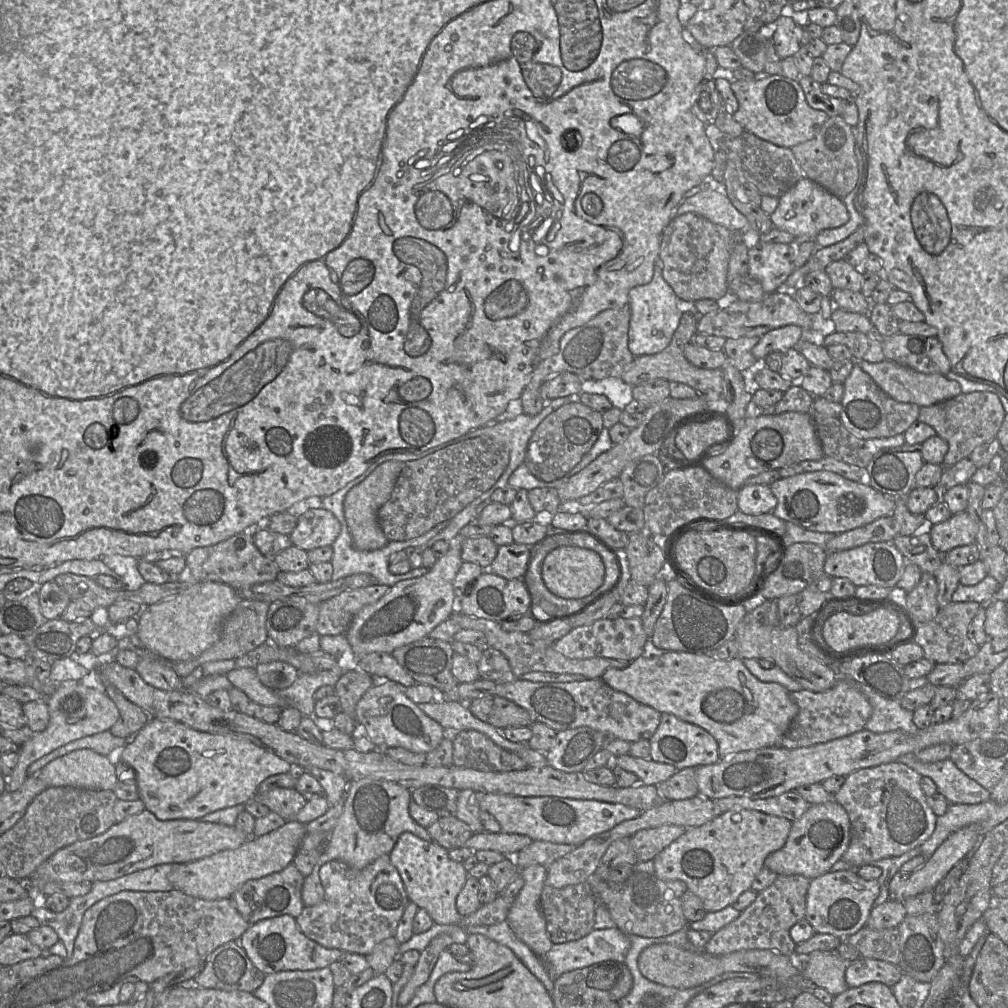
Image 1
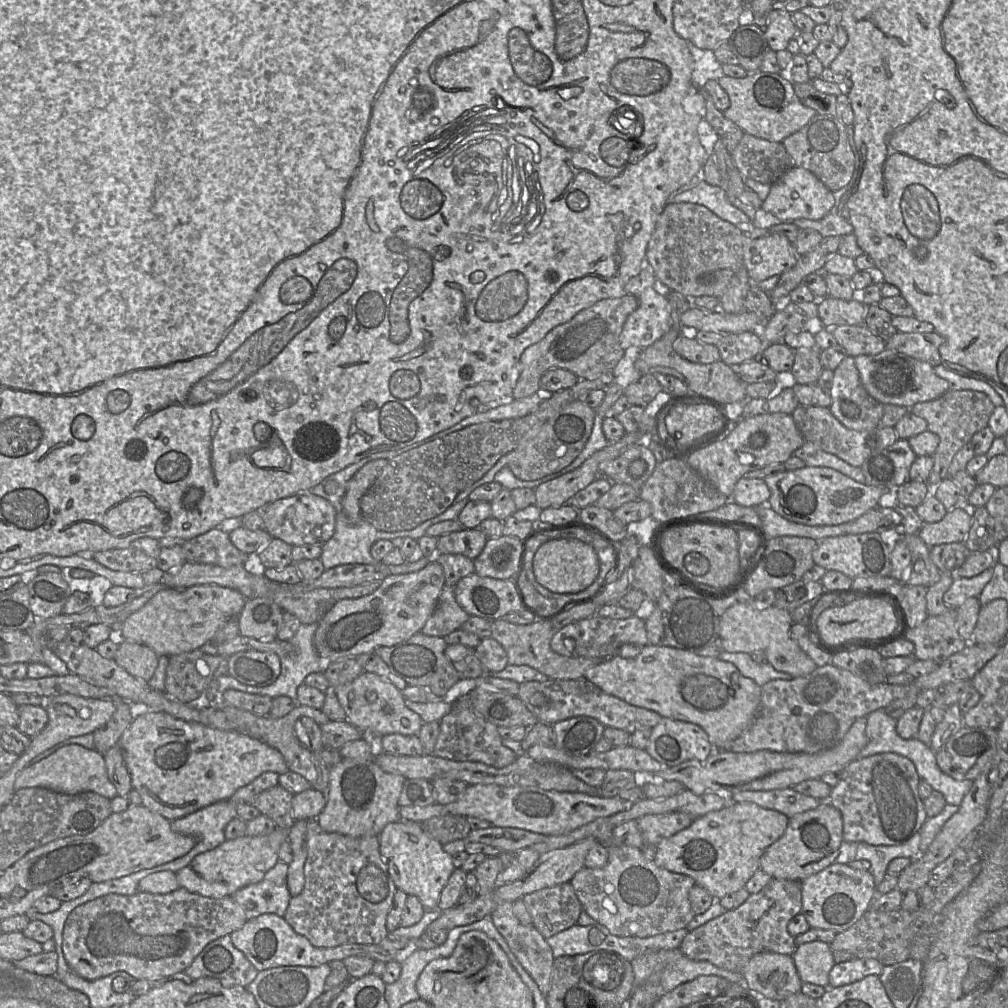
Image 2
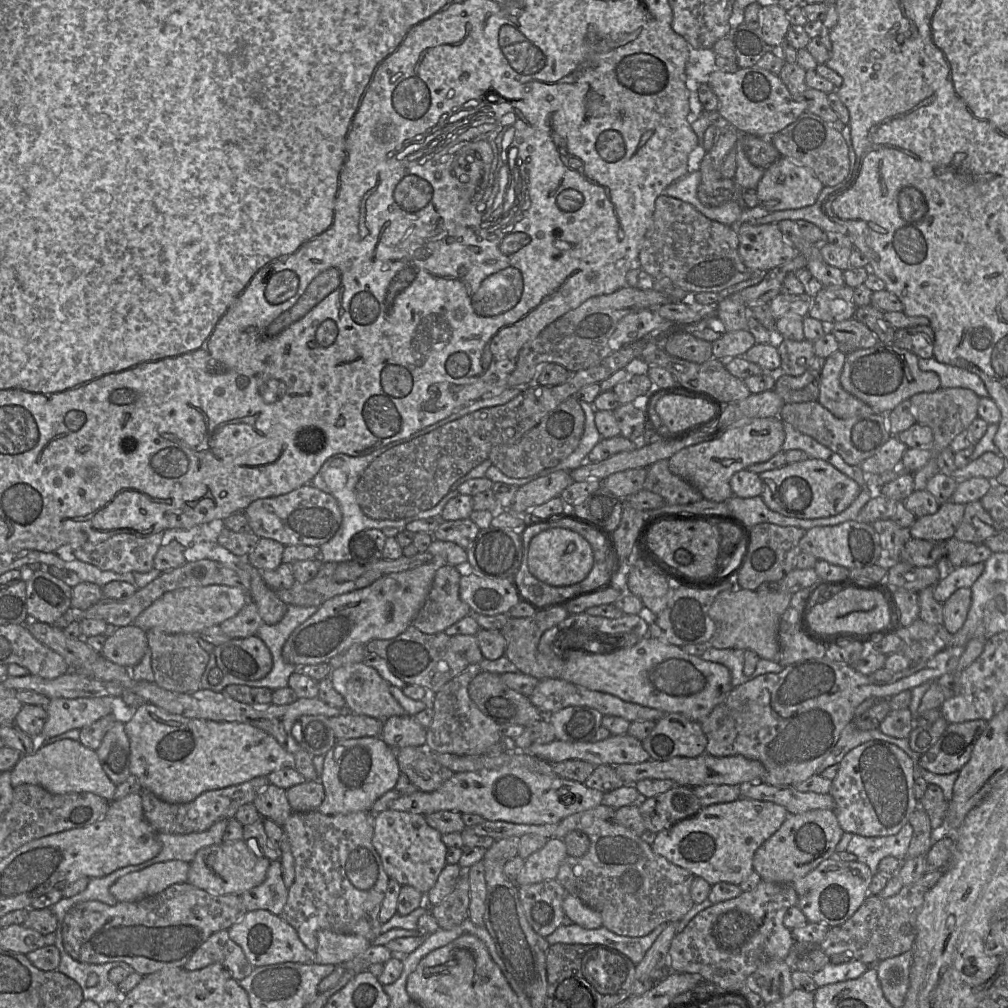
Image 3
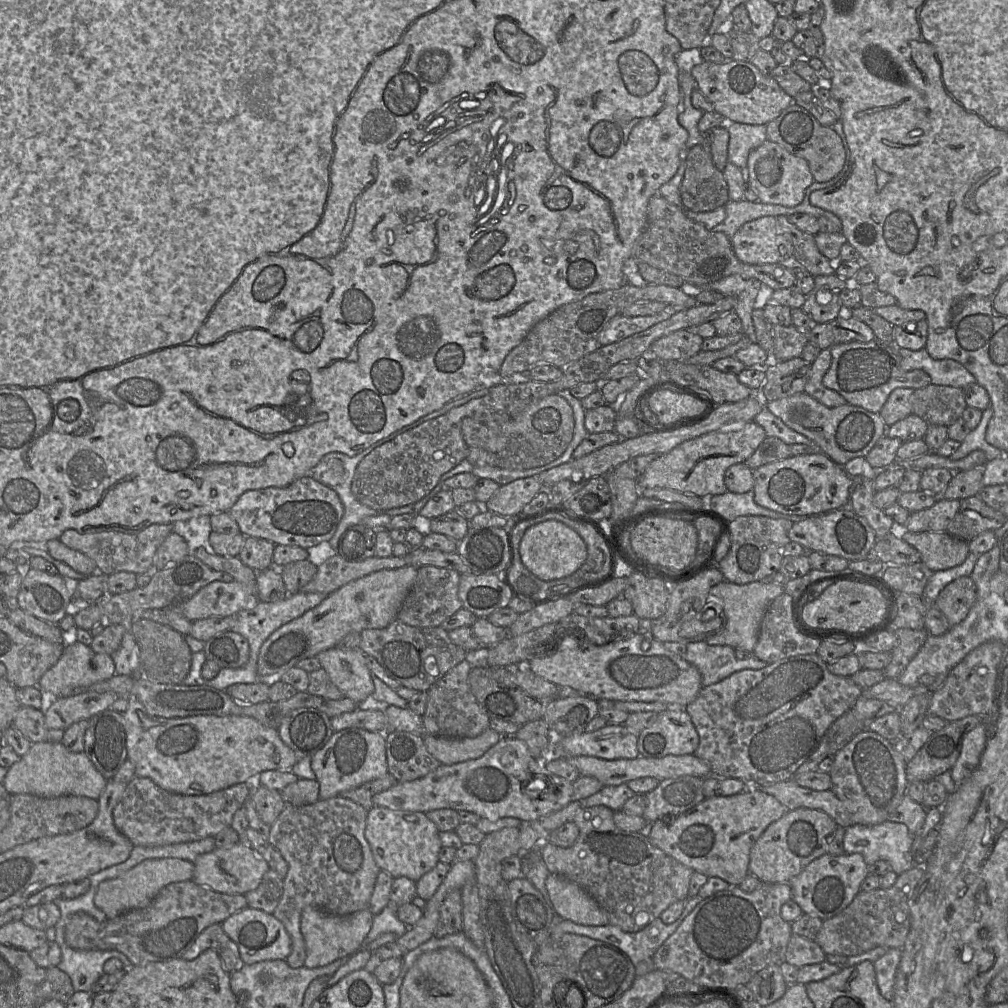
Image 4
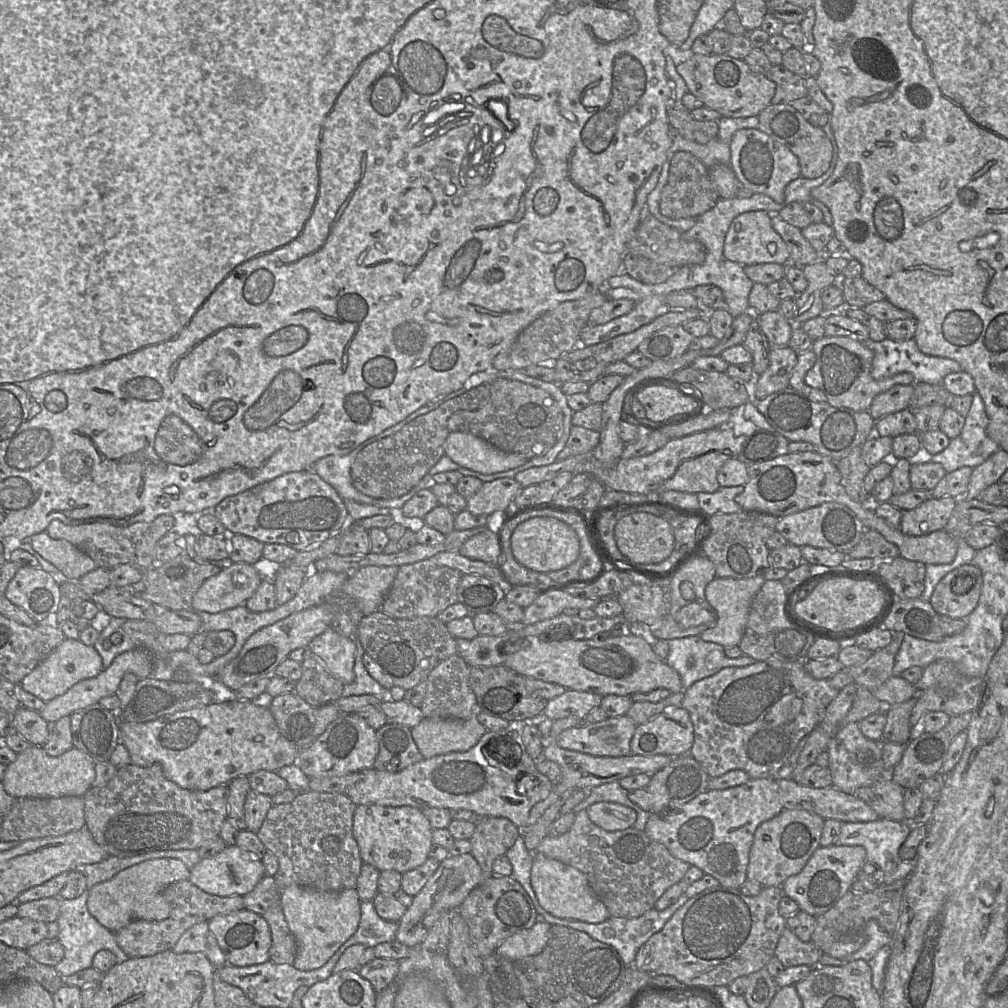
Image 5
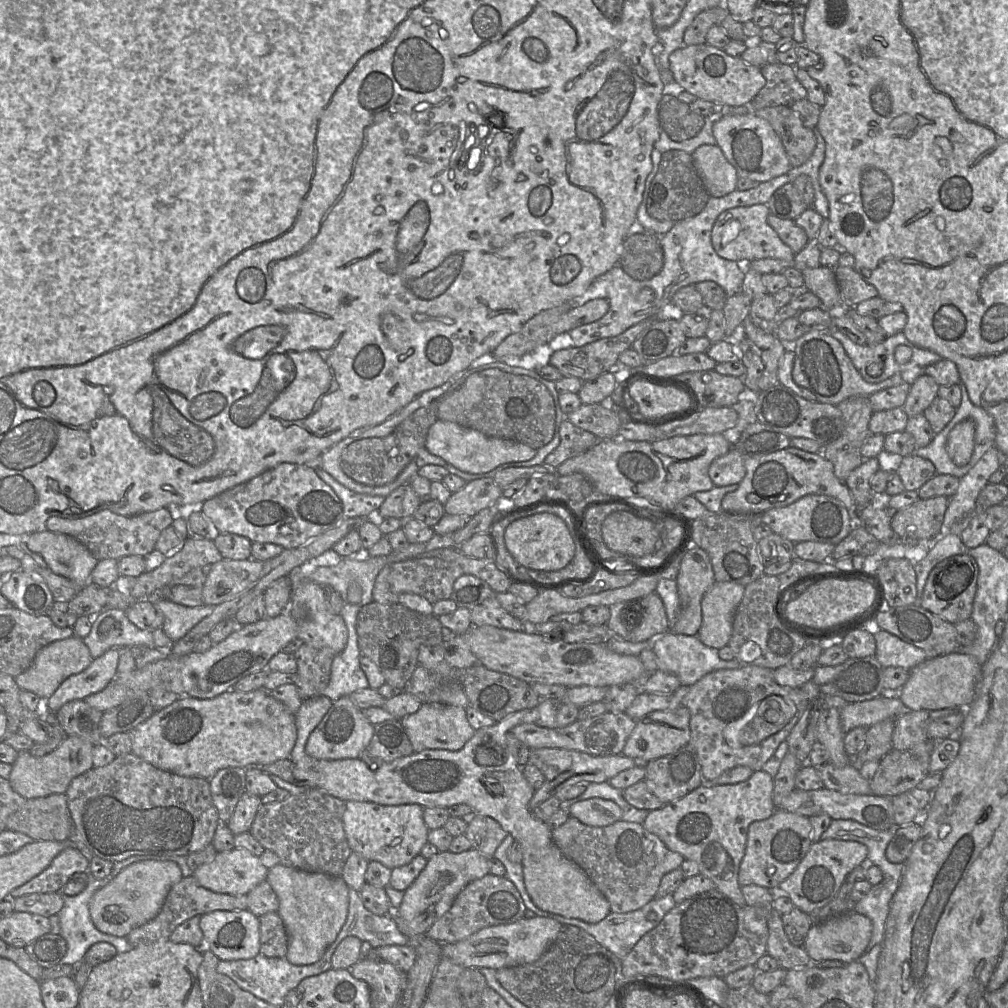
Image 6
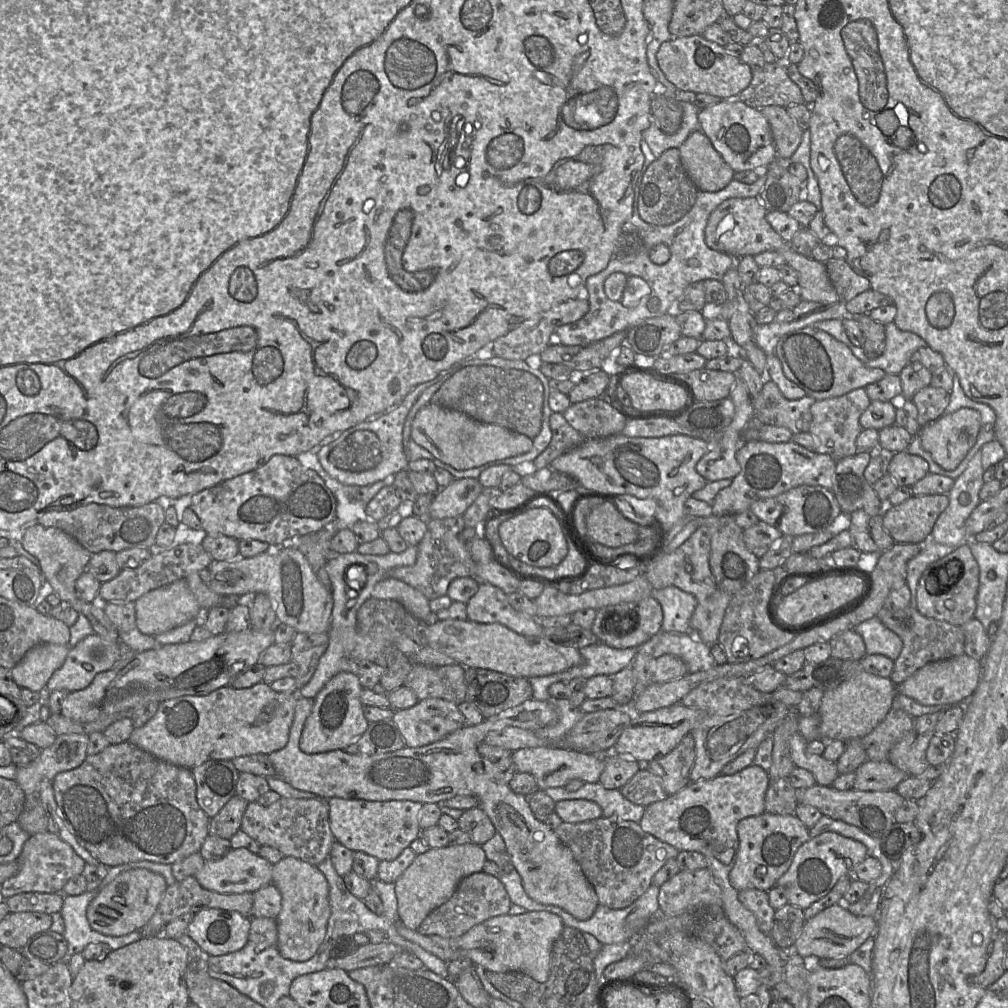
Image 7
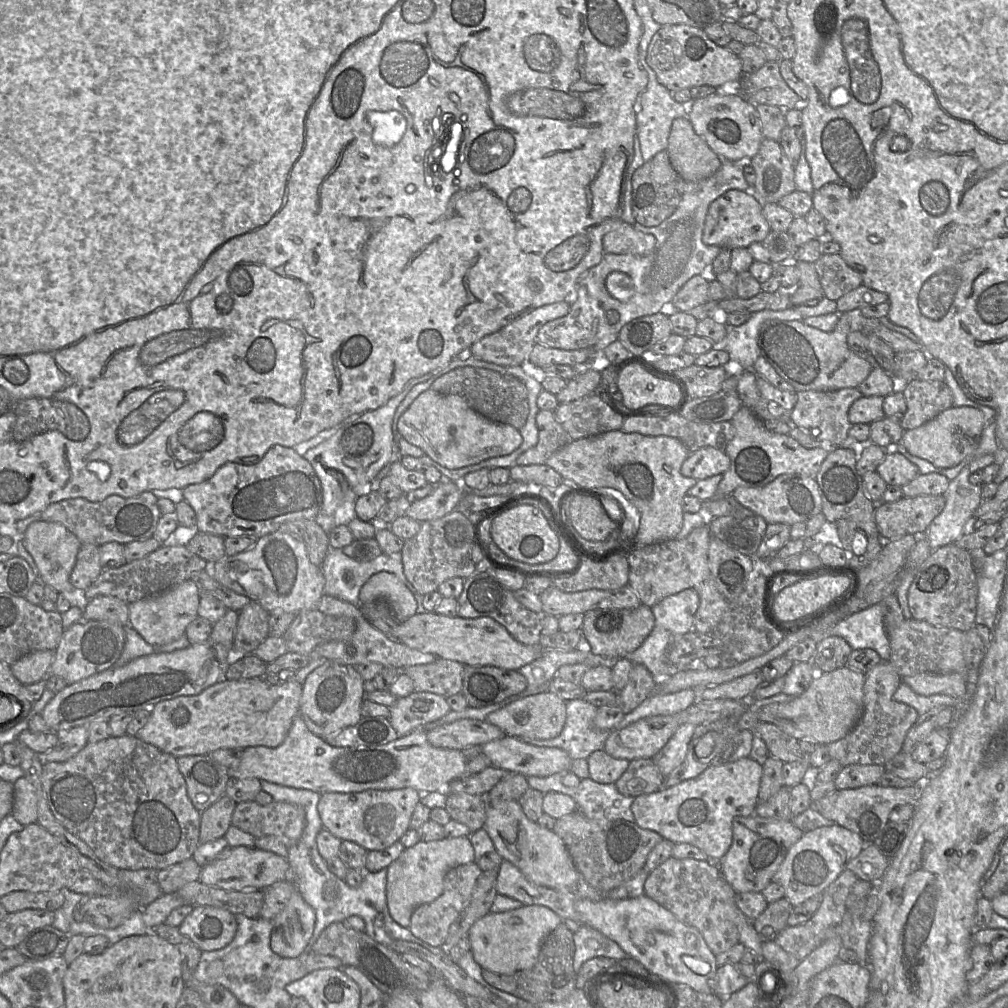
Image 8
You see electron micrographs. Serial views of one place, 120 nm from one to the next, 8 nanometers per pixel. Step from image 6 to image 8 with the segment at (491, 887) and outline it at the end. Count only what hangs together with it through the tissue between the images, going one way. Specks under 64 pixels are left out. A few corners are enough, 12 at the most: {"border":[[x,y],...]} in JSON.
{"border":[[459,865],[444,877],[442,894],[417,907],[409,929],[442,947],[468,906],[482,870]]}

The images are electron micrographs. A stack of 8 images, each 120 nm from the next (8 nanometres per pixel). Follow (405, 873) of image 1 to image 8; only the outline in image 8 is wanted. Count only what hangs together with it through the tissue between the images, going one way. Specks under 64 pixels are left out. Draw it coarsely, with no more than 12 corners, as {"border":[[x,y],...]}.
{"border":[[414,788],[321,794],[324,829],[367,851],[410,829]]}

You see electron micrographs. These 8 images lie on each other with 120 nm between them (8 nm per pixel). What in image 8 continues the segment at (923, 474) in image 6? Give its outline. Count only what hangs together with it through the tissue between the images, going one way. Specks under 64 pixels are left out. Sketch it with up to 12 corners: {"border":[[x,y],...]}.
{"border":[[892,448],[876,472],[888,485],[902,487],[919,468]]}

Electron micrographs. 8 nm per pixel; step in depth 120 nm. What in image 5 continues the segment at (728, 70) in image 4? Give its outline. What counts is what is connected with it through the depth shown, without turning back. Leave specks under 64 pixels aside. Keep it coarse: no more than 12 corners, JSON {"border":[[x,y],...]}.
{"border":[[694,54],[676,68],[723,117],[757,117],[776,84],[744,60]]}

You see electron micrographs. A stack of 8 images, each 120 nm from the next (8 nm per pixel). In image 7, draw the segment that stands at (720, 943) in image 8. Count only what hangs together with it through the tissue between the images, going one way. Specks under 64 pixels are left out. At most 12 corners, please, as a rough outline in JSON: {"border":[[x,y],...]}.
{"border":[[708,868],[679,871],[659,887],[658,916],[722,906]]}

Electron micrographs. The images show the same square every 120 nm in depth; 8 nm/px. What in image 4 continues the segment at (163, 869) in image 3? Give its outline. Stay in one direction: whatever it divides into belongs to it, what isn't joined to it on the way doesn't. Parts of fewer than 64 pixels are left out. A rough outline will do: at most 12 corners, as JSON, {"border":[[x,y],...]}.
{"border":[[145,860],[102,881],[93,902],[108,919],[147,906],[194,864]]}

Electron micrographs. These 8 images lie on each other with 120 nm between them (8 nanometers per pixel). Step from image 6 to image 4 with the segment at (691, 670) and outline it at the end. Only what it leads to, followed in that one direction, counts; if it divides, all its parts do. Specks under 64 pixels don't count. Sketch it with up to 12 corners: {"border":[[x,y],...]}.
{"border":[[687,644],[684,659],[703,687],[735,672],[768,665],[754,655],[737,659],[733,647]]}

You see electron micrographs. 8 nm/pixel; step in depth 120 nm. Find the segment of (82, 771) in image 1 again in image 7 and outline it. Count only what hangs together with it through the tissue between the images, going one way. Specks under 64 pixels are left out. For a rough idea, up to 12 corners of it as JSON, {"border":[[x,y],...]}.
{"border":[[62,734],[15,781],[25,794],[79,767],[89,735]]}

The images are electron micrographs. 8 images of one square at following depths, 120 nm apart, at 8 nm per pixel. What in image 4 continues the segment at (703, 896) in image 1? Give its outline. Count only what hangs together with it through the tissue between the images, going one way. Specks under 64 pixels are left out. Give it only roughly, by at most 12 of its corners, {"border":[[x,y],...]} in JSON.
{"border":[[758,787],[653,822],[653,846],[739,887],[790,810]]}

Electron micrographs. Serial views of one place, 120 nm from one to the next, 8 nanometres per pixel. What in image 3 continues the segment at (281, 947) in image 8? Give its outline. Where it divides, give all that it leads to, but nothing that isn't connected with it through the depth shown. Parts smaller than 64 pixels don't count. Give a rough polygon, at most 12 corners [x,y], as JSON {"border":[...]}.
{"border":[[317,932],[315,964],[344,965],[371,943],[360,935]]}

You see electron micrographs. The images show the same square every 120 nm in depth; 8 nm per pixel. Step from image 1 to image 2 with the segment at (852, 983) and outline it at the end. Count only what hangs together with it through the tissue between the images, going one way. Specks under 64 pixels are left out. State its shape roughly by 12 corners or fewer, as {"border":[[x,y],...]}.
{"border":[[855,958],[836,963],[829,984],[838,987],[880,976],[884,965]]}

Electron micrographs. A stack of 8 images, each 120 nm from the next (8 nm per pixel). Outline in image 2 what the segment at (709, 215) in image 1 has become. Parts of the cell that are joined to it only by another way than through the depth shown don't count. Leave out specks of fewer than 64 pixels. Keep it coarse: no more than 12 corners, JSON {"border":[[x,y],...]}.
{"border":[[701,181],[670,197],[671,202],[702,205],[734,225],[750,221],[729,202],[721,187]]}

